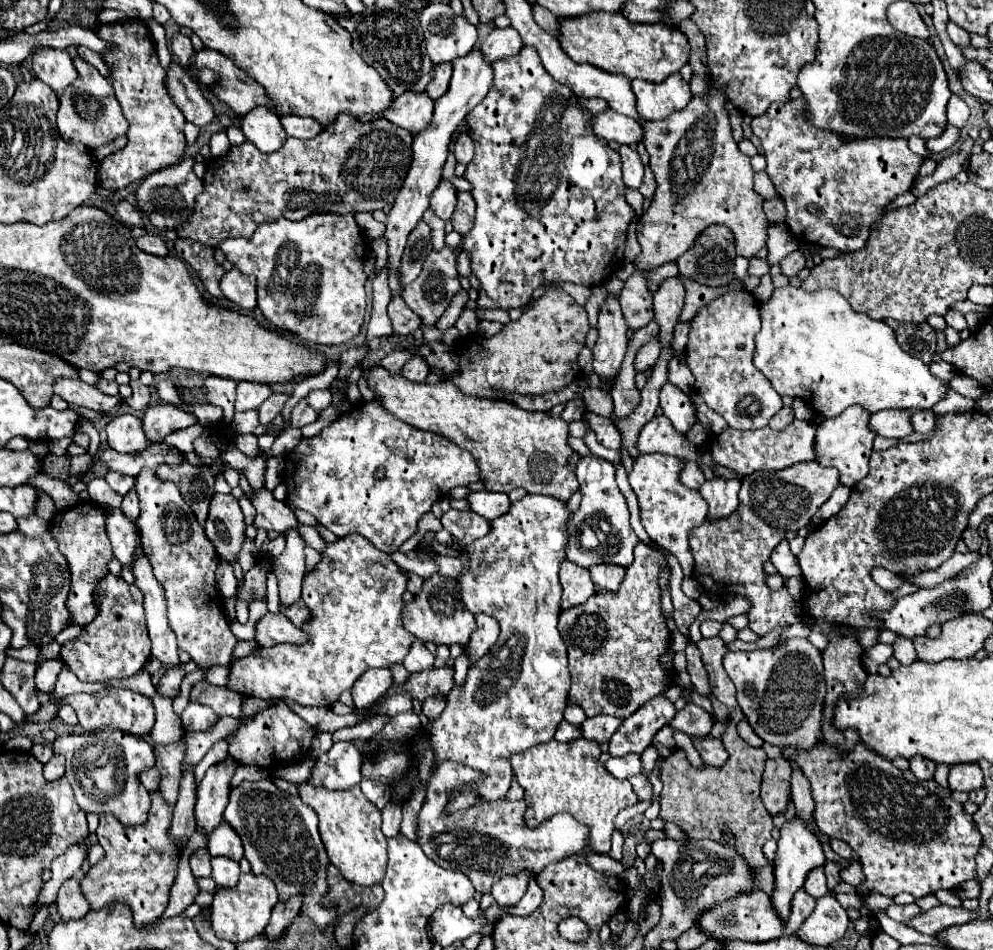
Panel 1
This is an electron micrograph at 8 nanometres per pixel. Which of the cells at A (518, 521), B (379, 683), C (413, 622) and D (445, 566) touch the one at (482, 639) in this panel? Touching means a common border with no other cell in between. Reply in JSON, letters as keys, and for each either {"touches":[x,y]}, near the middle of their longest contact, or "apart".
{"A":{"touches":[498,635]},"B":"apart","C":{"touches":[473,632]},"D":"apart"}

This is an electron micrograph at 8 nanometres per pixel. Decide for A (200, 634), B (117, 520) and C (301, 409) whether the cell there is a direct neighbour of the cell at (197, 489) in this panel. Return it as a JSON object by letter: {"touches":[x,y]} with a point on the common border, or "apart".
{"A":{"touches":[181,497]},"B":"apart","C":"apart"}

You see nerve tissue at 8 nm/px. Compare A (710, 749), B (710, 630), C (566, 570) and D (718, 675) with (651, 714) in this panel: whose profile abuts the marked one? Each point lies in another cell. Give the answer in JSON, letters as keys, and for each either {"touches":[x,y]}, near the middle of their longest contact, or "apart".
{"A":"apart","B":"apart","C":"apart","D":"apart"}

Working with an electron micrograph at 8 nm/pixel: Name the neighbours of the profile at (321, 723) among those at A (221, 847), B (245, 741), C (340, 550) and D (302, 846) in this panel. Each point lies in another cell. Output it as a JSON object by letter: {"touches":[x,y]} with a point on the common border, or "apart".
{"A":"apart","B":{"touches":[299,716]},"C":{"touches":[307,706]},"D":"apart"}

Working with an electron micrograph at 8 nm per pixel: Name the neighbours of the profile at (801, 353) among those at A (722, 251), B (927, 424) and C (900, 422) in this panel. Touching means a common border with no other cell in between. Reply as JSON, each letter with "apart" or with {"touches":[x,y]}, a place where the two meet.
{"A":"apart","B":{"touches":[921,409]},"C":{"touches":[891,408]}}

